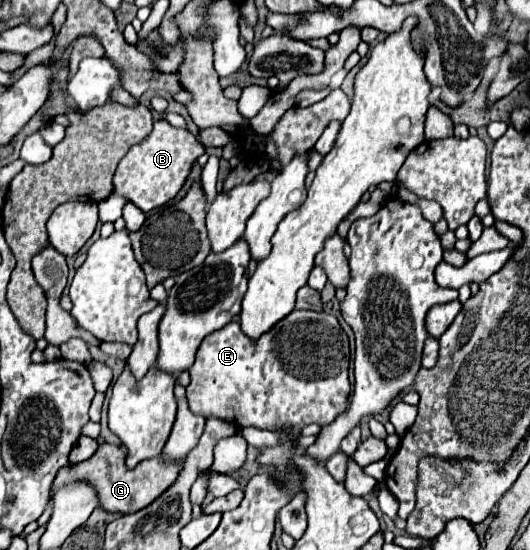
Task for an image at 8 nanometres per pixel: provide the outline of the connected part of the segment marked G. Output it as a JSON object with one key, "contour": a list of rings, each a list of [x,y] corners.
{"contour":[[[100,444],[96,454],[92,454],[88,460],[80,462],[74,468],[62,468],[54,480],[54,488],[60,488],[64,484],[70,484],[74,480],[86,480],[98,490],[100,506],[108,512],[120,512],[130,514],[146,508],[152,504],[162,492],[166,492],[178,478],[182,470],[182,462],[170,462],[166,458],[150,458],[140,462],[134,470],[126,468],[126,446],[112,446],[112,444]]]}

